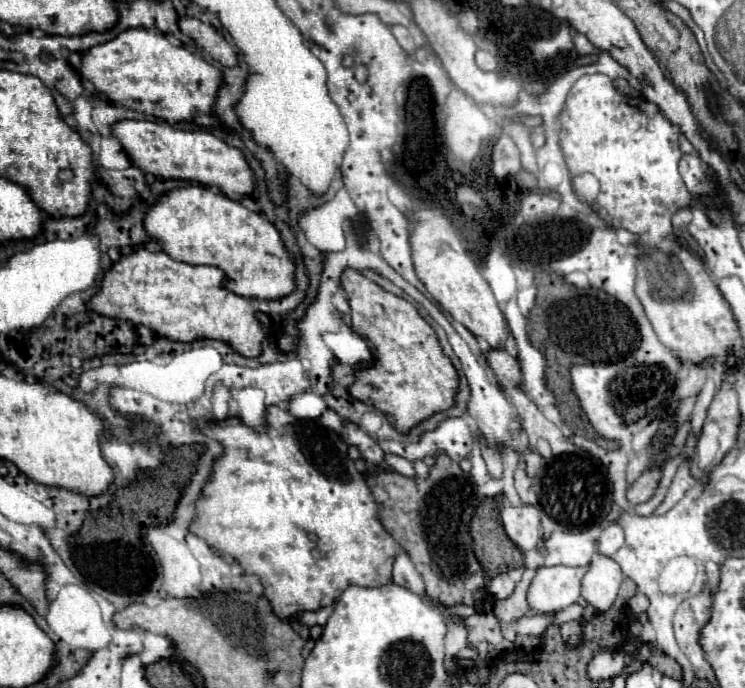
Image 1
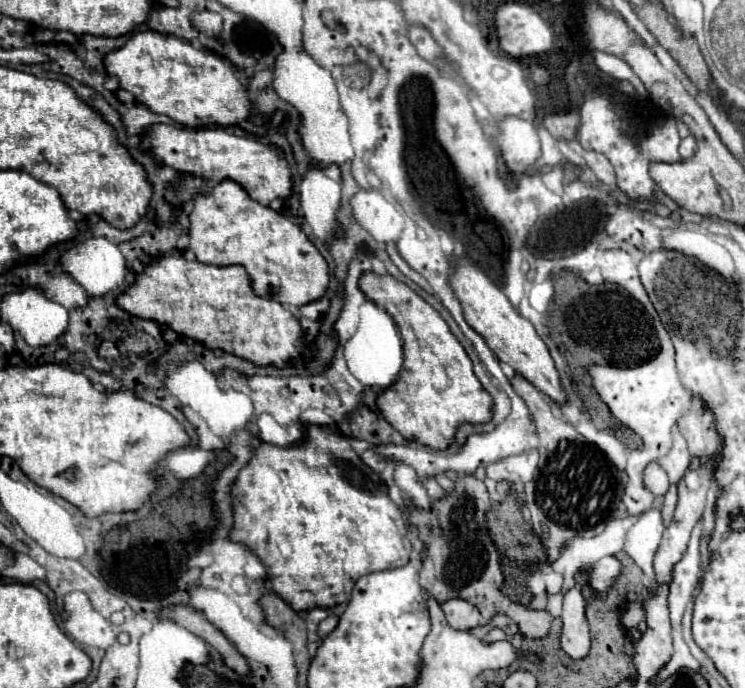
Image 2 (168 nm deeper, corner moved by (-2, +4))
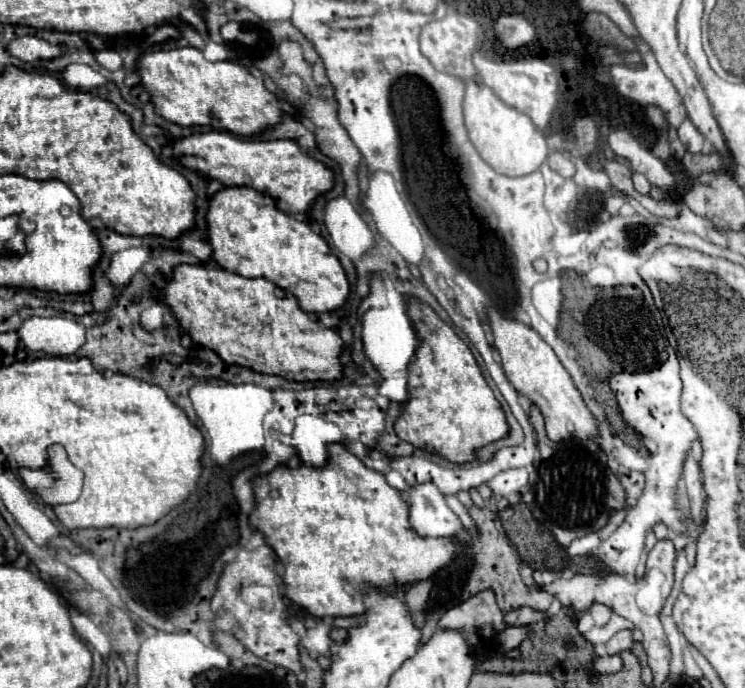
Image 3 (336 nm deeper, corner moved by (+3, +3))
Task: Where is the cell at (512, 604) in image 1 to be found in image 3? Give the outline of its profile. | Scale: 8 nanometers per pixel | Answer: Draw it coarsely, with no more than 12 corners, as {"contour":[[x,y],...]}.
{"contour":[[551,441],[543,457],[533,515],[561,547],[603,529],[625,491],[595,447]]}

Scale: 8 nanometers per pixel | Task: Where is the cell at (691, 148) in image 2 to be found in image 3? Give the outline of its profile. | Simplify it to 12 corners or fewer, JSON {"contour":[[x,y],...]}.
{"contour":[[689,119],[679,127],[679,141],[693,155],[703,149],[703,135]]}

